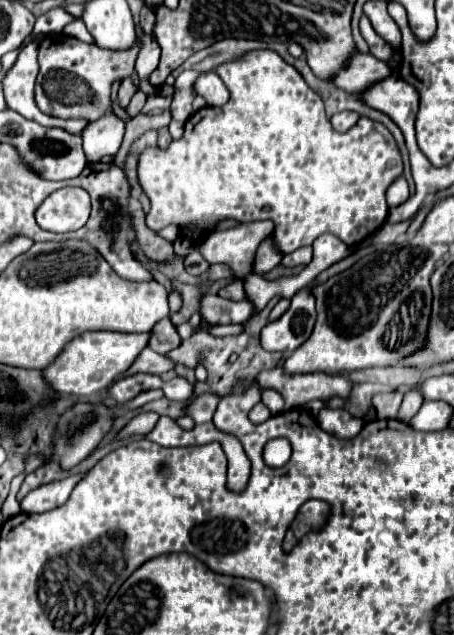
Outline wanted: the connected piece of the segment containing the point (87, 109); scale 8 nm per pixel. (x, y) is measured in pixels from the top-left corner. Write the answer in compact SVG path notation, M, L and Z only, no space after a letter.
M47 34L39 42L39 76L35 84L35 102L41 112L57 118L85 118L89 122L105 116L111 110L111 84L115 78L133 74L141 36L123 52L111 52L95 44L83 44L63 34Z

